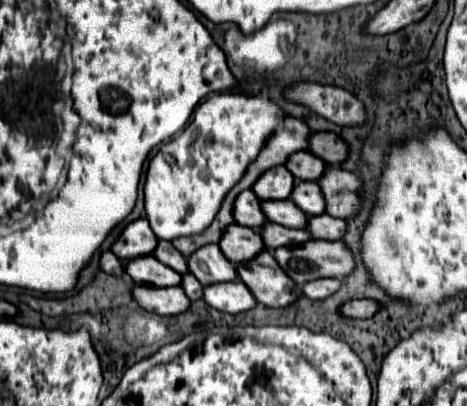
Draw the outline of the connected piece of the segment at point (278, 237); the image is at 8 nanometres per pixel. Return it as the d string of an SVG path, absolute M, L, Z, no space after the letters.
M274 222L264 224L260 234L262 234L268 250L276 250L280 246L300 246L300 244L312 240L308 230L292 230L292 228L284 228L280 224L274 224Z

